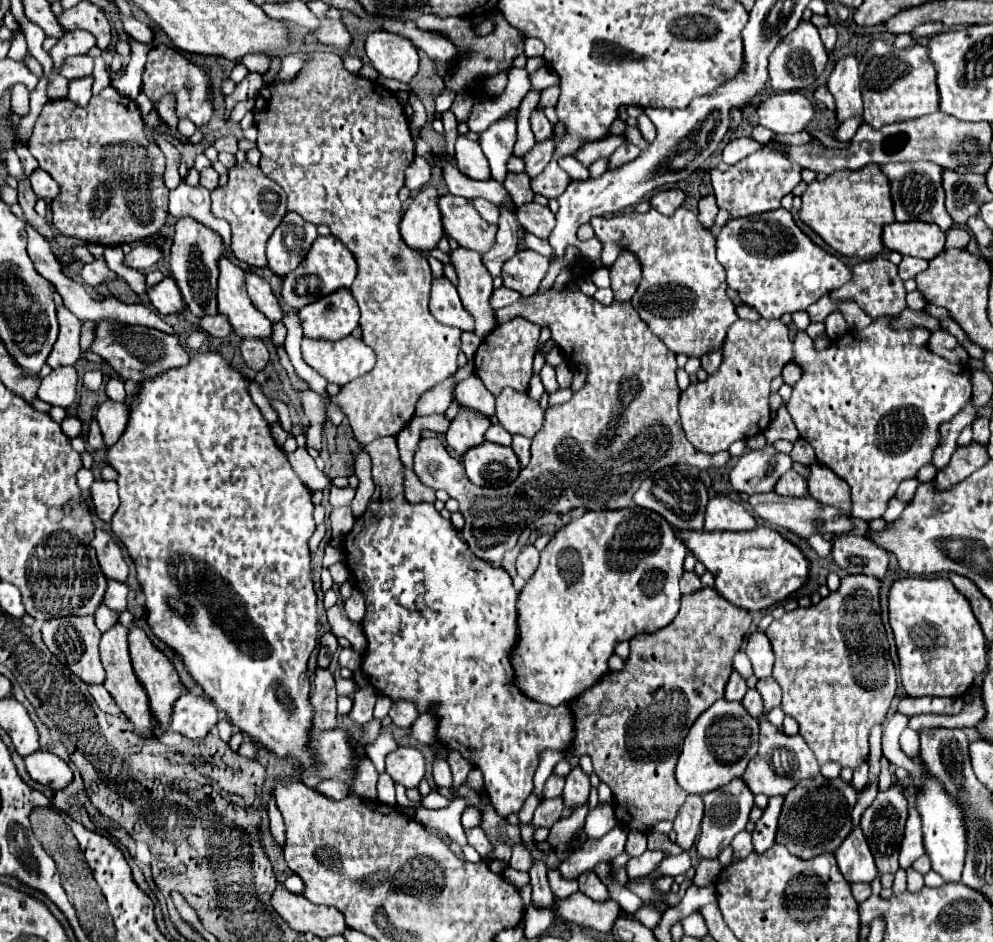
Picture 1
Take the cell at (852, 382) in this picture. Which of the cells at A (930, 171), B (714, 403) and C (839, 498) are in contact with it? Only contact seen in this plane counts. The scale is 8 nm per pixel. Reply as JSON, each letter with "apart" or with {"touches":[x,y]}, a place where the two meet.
{"A":"apart","B":{"touches":[792,349]},"C":{"touches":[841,479]}}

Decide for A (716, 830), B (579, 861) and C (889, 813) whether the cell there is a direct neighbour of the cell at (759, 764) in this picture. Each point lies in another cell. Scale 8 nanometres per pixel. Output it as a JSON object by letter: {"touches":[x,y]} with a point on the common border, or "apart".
{"A":{"touches":[747,786]},"B":"apart","C":"apart"}

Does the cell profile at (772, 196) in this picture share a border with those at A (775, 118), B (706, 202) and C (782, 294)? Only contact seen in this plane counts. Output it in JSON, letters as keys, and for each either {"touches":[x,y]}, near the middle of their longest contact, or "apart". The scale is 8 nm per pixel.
{"A":"apart","B":{"touches":[716,201]},"C":{"touches":[755,214]}}

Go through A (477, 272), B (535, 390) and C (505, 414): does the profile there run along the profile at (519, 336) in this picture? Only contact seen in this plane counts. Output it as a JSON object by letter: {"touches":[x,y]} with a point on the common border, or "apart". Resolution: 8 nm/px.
{"A":{"touches":[489,332]},"B":{"touches":[528,383]},"C":{"touches":[512,388]}}

